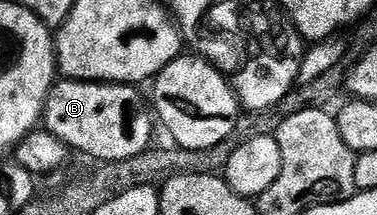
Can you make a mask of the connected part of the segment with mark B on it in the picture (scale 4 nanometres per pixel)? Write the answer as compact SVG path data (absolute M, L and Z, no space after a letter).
M58 80L45 101L45 111L42 113L44 130L56 135L72 150L76 152L79 150L95 158L95 161L99 163L109 164L135 158L152 146L151 139L157 125L148 98L146 96L144 98L134 89L136 88L129 83Z

